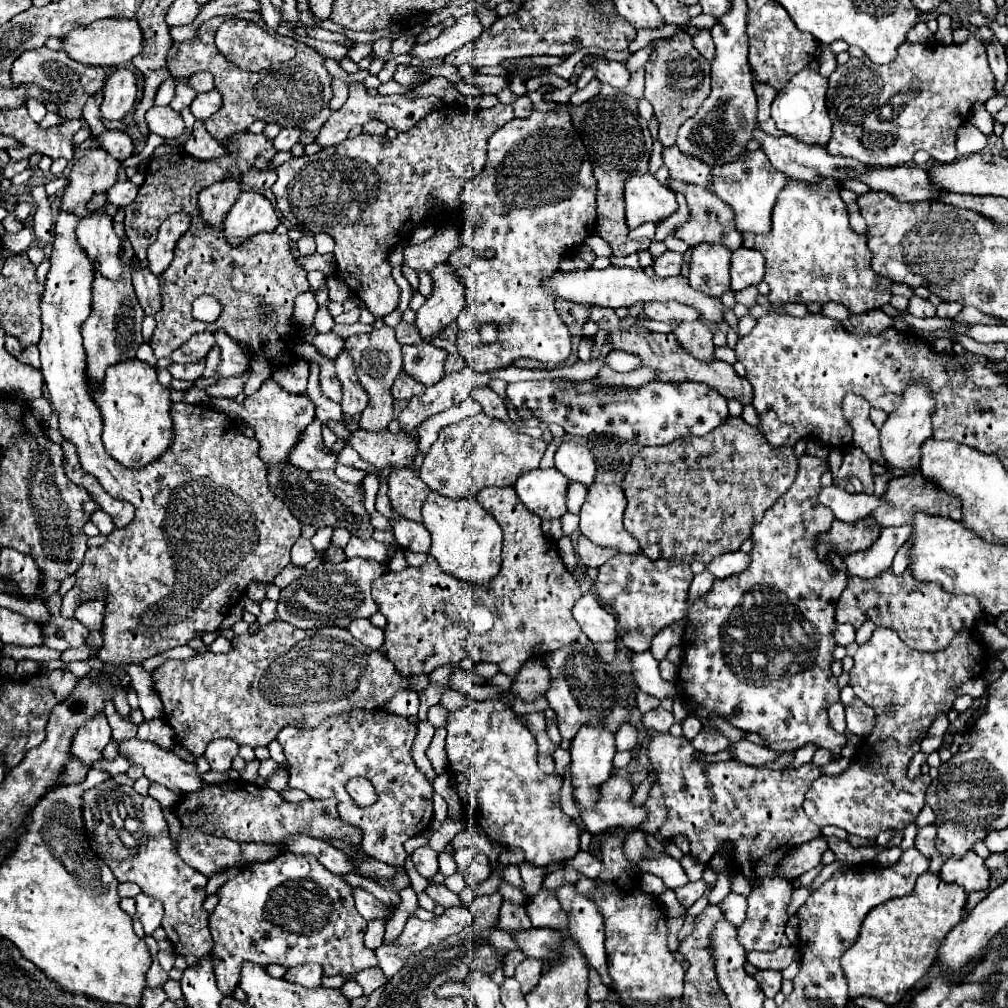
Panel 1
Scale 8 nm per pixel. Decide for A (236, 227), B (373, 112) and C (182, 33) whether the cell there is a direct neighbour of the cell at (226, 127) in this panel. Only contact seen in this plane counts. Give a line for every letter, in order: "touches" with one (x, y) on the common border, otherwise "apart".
A: apart
B: touches (325, 122)
C: touches (189, 38)

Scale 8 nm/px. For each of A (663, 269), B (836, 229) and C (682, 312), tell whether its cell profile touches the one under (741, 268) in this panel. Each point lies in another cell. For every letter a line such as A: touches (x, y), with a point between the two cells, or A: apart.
A: apart
B: touches (762, 256)
C: apart

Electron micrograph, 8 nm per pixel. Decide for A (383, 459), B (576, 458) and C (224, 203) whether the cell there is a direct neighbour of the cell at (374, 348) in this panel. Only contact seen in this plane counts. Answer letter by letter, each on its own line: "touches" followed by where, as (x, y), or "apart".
A: touches (371, 430)
B: apart
C: apart

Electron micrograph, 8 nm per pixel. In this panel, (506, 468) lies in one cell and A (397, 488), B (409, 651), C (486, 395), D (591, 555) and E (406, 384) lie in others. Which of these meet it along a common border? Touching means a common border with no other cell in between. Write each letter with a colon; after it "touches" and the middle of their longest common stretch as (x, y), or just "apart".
A: touches (424, 482)
B: touches (493, 486)
C: touches (497, 419)
D: apart
E: apart

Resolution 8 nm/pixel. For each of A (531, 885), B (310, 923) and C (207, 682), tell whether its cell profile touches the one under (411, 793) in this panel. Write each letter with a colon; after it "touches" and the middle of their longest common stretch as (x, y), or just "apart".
A: apart
B: apart
C: touches (327, 718)

